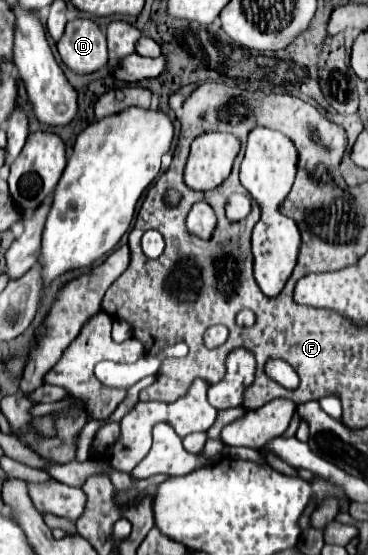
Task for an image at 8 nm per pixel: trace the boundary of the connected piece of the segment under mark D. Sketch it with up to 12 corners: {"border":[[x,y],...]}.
{"border":[[69,21],[57,49],[75,73],[107,63],[105,33]]}

